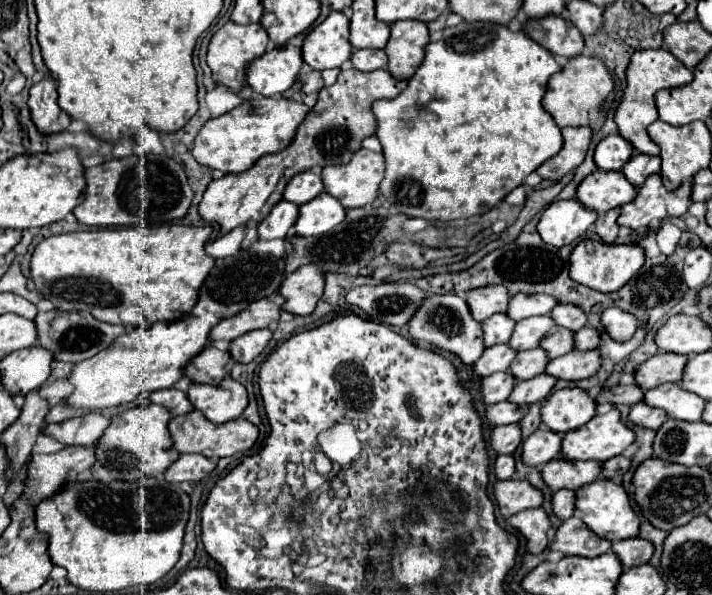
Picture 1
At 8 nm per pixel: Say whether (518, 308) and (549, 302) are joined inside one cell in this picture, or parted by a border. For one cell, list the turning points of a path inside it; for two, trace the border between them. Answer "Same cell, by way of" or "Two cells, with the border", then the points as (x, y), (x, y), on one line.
Same cell, by way of (534, 307)

